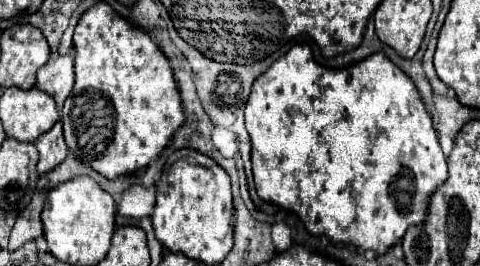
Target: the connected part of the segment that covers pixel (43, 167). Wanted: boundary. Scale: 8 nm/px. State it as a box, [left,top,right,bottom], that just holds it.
[36,123,66,173]

